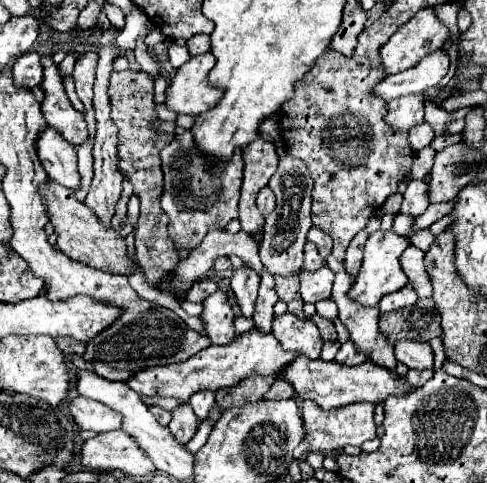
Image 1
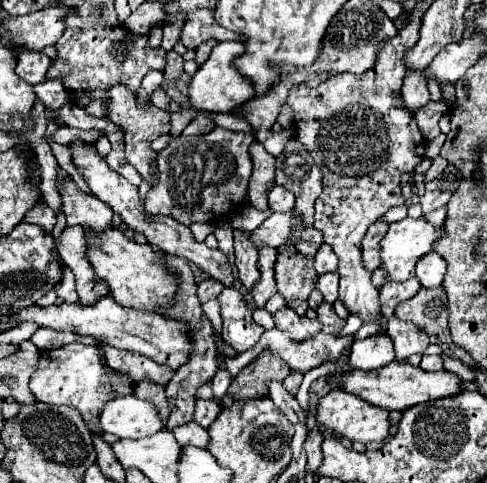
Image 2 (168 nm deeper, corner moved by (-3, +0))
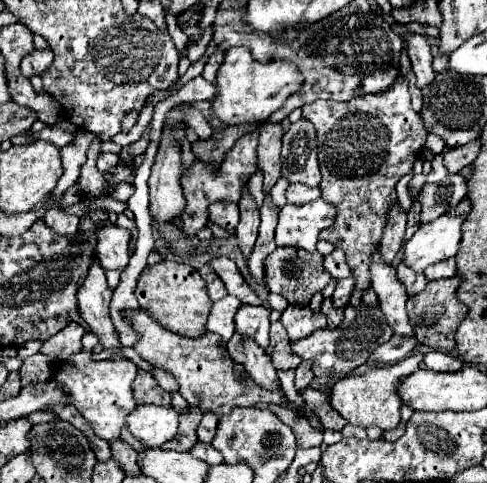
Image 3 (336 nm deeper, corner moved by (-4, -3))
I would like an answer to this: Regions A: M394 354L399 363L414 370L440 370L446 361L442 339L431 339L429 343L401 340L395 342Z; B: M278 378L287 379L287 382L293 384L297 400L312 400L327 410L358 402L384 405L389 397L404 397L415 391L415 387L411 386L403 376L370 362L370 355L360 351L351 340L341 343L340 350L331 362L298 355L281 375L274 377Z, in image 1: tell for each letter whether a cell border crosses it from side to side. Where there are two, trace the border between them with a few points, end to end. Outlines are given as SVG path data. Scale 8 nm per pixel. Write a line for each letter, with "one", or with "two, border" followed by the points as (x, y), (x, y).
A: two, border (429, 343), (432, 349), (434, 368)
B: two, border (333, 361), (346, 365), (358, 365), (369, 361)

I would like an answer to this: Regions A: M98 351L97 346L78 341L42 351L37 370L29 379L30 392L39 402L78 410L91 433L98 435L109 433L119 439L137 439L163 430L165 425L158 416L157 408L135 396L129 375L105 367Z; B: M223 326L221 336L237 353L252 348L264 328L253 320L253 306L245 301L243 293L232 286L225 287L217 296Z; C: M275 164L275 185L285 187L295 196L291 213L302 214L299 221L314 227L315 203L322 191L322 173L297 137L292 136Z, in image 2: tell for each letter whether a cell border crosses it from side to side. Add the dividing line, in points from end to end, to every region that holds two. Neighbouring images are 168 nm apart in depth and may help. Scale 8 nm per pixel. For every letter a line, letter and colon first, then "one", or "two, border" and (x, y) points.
A: two, border (132, 393), (113, 397), (101, 408), (98, 416), (98, 425), (103, 432)
B: one
C: one

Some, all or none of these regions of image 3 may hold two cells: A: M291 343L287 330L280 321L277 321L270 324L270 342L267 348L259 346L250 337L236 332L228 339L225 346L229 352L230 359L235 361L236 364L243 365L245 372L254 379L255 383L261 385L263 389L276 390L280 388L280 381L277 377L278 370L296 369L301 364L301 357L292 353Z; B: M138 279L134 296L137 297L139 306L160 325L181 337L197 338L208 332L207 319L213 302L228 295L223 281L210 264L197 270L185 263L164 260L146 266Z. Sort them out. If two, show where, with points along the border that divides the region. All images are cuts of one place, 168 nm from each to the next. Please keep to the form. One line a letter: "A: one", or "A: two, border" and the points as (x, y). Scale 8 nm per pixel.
A: two, border (266, 348), (266, 354), (271, 364), (277, 370)
B: two, border (199, 270), (198, 273), (206, 285), (208, 295), (214, 301)

